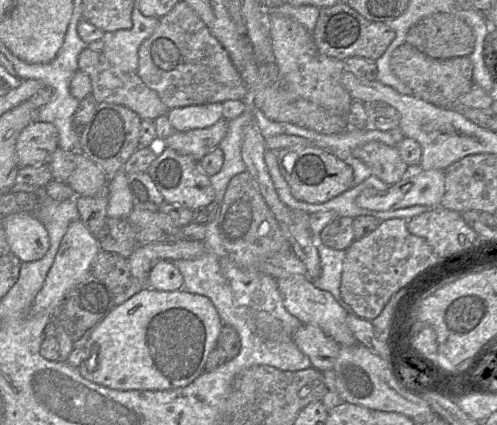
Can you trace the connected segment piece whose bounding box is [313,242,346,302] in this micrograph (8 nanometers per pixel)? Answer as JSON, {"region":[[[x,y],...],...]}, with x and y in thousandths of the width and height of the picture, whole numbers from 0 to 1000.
{"region":[[[638,569],[638,586],[646,616],[646,645],[630,659],[632,671],[668,692],[680,711],[690,711],[684,668],[696,588],[674,588],[642,569]]]}

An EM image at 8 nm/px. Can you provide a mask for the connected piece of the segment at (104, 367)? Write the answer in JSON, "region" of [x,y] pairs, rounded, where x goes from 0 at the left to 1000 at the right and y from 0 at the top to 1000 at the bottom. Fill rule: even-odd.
{"region":[[[290,675],[231,720],[189,772],[171,807],[161,882],[191,904],[239,920],[332,920],[374,911],[414,873],[421,833],[437,816],[451,760],[425,706],[370,680],[318,685]]]}

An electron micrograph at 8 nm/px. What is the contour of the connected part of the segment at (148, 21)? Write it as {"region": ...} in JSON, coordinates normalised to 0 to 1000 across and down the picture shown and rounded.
{"region":[[[276,12],[266,26],[268,59],[262,68],[211,80],[207,129],[217,146],[256,172],[274,172],[278,160],[278,115],[300,89],[322,54],[322,45],[284,33]]]}

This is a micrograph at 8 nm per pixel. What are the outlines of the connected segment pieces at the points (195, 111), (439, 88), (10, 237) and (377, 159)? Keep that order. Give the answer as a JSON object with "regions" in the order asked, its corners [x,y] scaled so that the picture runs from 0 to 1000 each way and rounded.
{"regions":[[[[447,242],[358,252],[340,259],[336,275],[352,308],[416,301],[449,280]]],[[[813,101],[791,122],[785,158],[825,207],[827,224],[879,252],[895,254],[920,245],[924,228],[946,214],[952,202],[952,151],[944,134],[875,139]]],[[[66,501],[20,504],[2,520],[20,586],[42,616],[82,609],[101,581],[101,560]]],[[[742,334],[710,351],[708,365],[738,388],[748,409],[779,435],[793,435],[813,416],[823,391],[809,376],[797,344]]]]}

